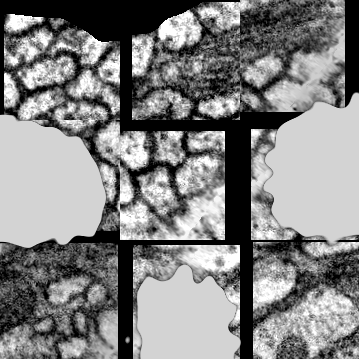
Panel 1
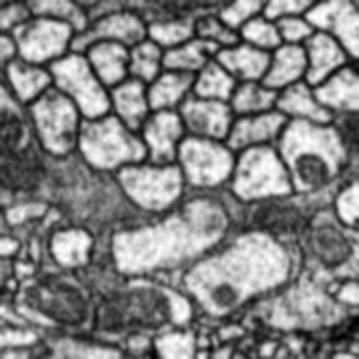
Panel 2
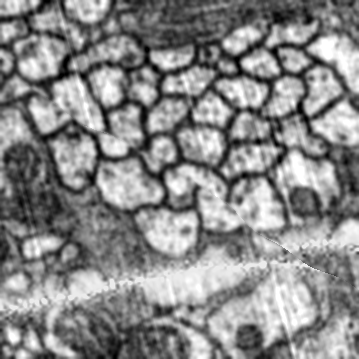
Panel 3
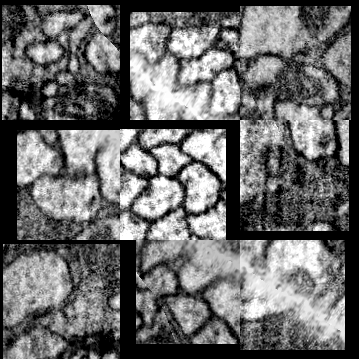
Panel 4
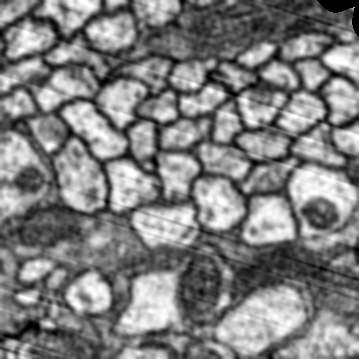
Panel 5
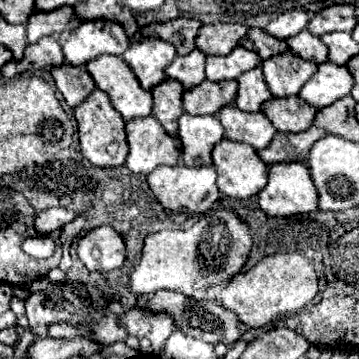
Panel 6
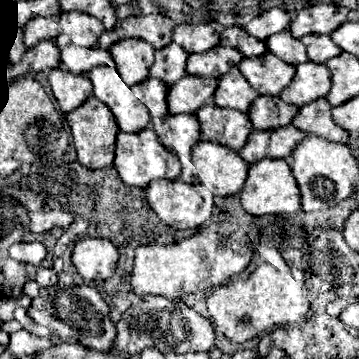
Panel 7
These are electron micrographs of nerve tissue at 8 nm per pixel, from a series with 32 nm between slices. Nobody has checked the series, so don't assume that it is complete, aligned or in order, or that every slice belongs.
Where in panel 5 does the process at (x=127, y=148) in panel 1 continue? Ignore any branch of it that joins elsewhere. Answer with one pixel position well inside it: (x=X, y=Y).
(x=118, y=99)

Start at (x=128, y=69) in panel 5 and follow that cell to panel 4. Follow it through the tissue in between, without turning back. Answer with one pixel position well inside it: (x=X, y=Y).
(x=151, y=38)

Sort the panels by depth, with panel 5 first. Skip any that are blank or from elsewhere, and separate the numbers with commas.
5, 6, 4, 7, 2, 3, 1

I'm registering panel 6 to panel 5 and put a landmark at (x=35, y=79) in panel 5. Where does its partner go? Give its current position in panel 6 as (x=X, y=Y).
(x=63, y=31)

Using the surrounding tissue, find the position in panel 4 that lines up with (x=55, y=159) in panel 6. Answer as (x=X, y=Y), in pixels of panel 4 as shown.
(x=283, y=190)

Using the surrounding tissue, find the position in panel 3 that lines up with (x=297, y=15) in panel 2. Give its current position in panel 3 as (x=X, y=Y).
(x=297, y=46)

